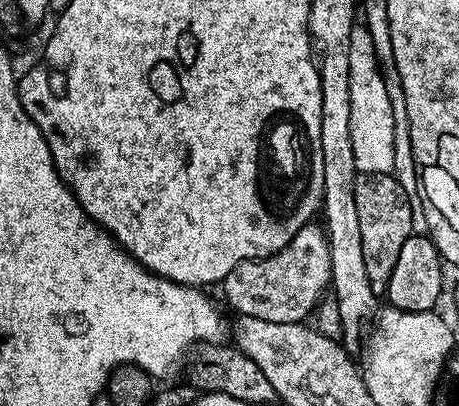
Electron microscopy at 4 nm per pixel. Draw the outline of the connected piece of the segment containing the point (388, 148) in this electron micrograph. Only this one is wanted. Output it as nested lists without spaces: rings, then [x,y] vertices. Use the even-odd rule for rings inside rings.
[[[364,24],[353,26],[350,32],[350,141],[354,143],[354,164],[359,173],[392,173],[394,168],[394,115],[391,111],[390,99],[386,96],[382,73],[379,72],[374,43]]]

